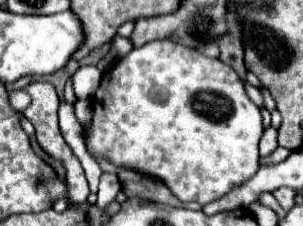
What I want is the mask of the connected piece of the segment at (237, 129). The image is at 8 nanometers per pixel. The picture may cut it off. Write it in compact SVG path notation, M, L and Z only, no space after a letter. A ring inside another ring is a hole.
M172 40L148 42L148 44L140 46L140 48L134 48L130 54L126 54L122 60L118 60L116 66L110 68L102 76L102 84L100 84L100 88L96 90L96 94L92 98L92 114L94 114L94 118L92 118L92 128L90 128L90 148L98 156L106 156L116 166L132 168L136 172L144 172L148 176L156 176L182 202L198 202L198 204L204 206L204 204L216 200L216 198L226 196L230 190L234 190L236 186L240 186L246 180L250 180L258 172L258 168L260 168L258 142L260 142L262 132L264 132L262 116L260 116L260 110L250 102L250 98L248 98L248 94L244 90L244 82L238 78L238 74L228 64L224 64L220 60L214 60L214 58L206 58L198 50L184 48L182 44L176 44Z

